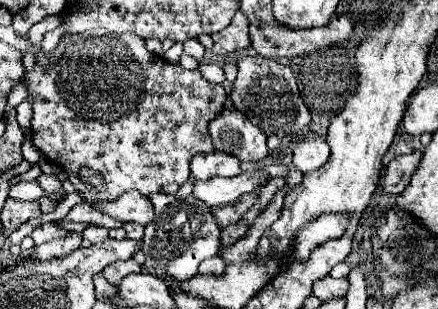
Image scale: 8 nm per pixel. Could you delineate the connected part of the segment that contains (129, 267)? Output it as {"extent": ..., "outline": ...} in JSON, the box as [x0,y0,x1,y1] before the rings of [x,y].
{"extent":[103,258,143,284],"outline":[[[129,258],[129,260],[119,260],[119,262],[113,262],[111,266],[107,266],[107,268],[103,270],[103,276],[107,278],[107,282],[119,284],[121,278],[125,278],[127,274],[131,274],[131,272],[141,272],[141,270],[143,270],[143,268],[141,268],[133,258]]]}

